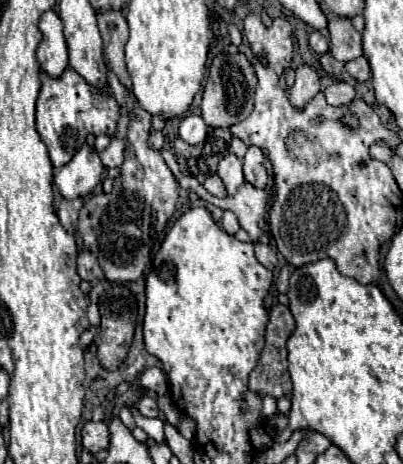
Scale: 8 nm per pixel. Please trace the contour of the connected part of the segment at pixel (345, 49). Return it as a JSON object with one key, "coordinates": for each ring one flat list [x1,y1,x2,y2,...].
{"coordinates":[[331,19,329,33,331,33,331,55,337,61,347,63,363,55,361,33,353,27,349,19]]}

